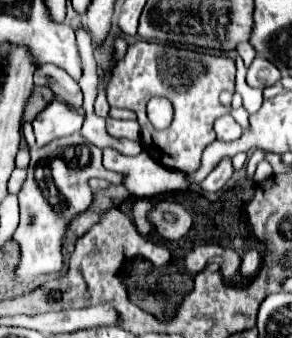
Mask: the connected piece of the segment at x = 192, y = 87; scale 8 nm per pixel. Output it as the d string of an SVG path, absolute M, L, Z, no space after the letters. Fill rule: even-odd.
M137 40L113 68L107 84L107 102L111 108L127 108L137 114L141 124L141 144L153 158L167 168L189 174L199 170L203 150L215 140L213 122L231 110L233 92L235 60ZM153 96L167 96L175 104L175 120L169 130L157 132L145 114L145 106Z

